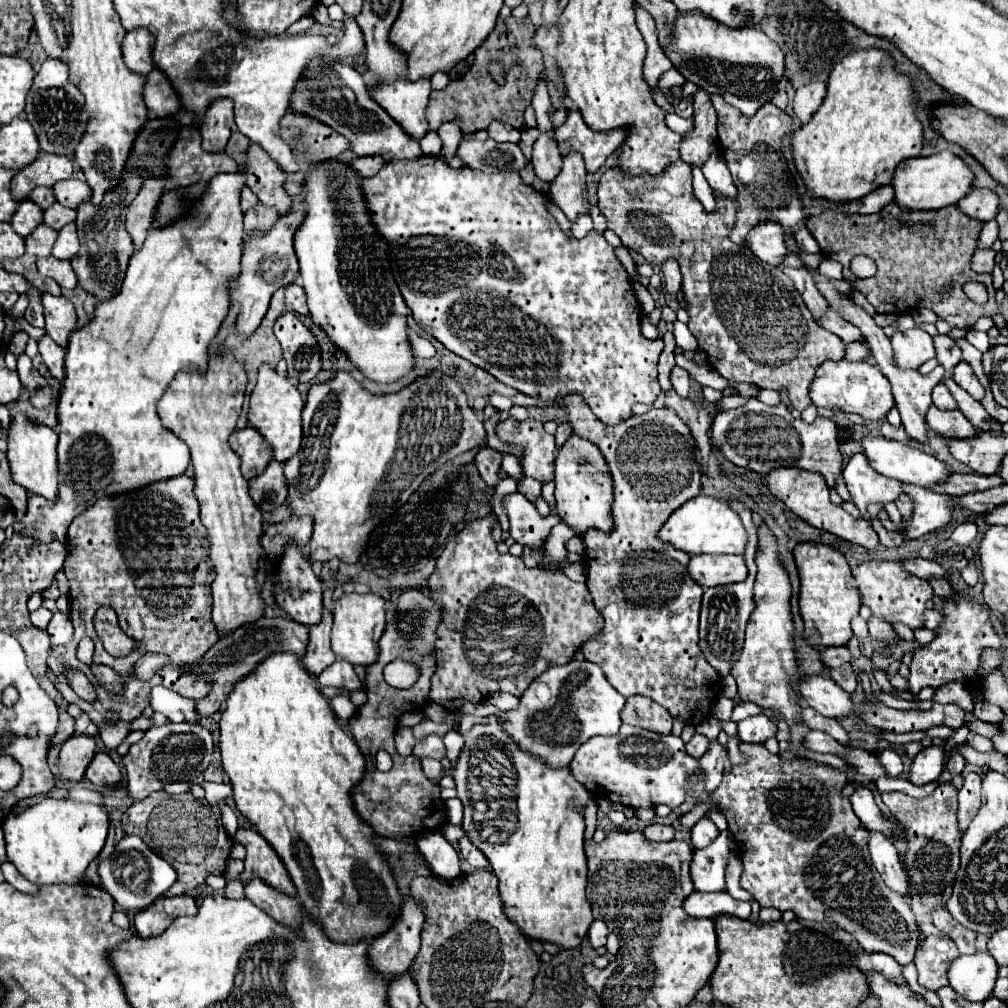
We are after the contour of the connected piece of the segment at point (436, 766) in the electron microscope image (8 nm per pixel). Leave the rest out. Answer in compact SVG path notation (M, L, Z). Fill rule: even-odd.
M421 758L421 766L425 770L425 774L431 778L431 780L439 780L439 774L441 774L441 762L437 762L435 758Z

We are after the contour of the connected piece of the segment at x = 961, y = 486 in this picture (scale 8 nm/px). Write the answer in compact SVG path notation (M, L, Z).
M951 474L947 478L947 482L931 486L929 490L939 492L939 494L951 494L951 496L961 496L967 492L975 492L975 490L987 490L993 486L1001 486L1003 480L993 474L993 476L979 476L979 474Z

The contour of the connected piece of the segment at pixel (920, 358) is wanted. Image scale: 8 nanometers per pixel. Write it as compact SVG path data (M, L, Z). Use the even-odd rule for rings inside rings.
M919 328L907 332L895 332L891 338L891 346L895 364L903 370L917 370L921 364L935 358L931 336Z

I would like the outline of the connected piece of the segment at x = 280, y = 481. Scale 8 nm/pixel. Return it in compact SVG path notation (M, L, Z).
M271 460L263 474L249 480L249 496L263 510L269 512L285 502L287 484L283 478L283 464Z

